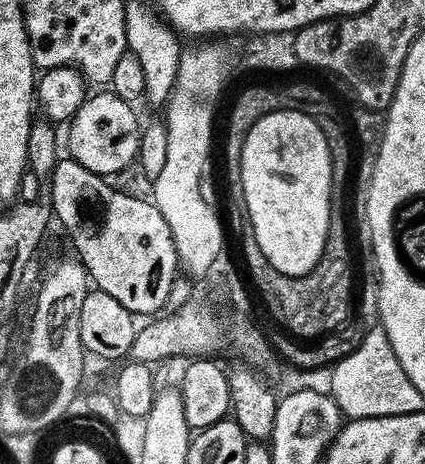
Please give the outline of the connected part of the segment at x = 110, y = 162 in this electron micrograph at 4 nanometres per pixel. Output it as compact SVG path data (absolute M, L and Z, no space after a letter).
M110 91L96 93L99 93L96 97L95 94L88 96L69 122L71 130L67 133L67 141L71 144L70 156L91 173L119 173L130 161L138 158L141 125L139 129L139 121L131 110L134 109L132 102L122 101Z

